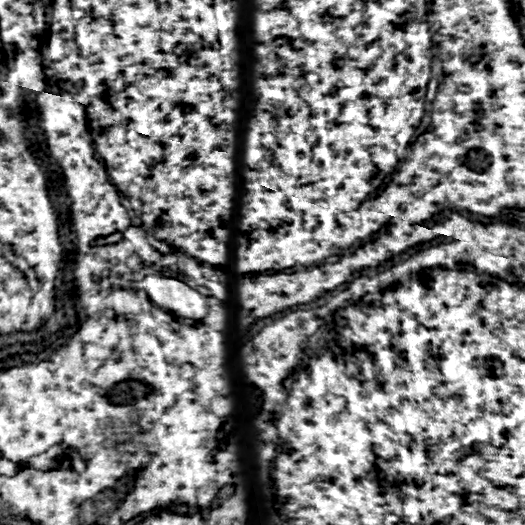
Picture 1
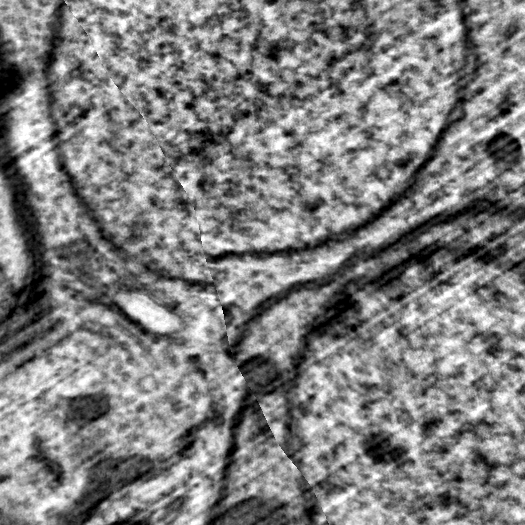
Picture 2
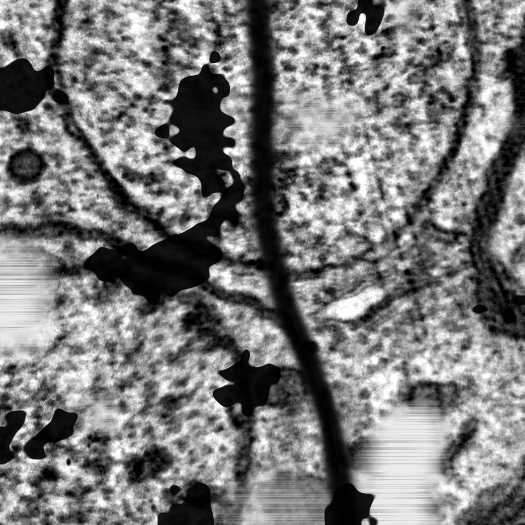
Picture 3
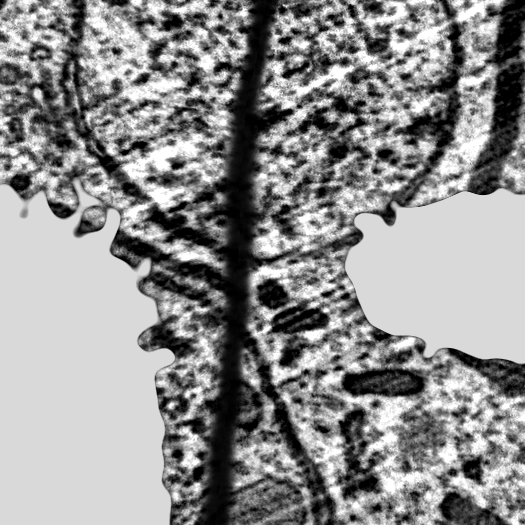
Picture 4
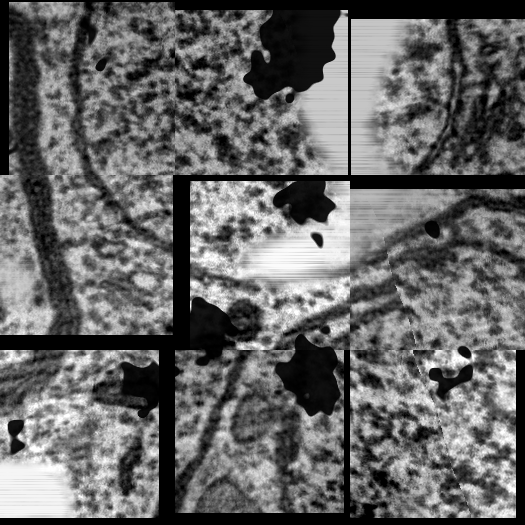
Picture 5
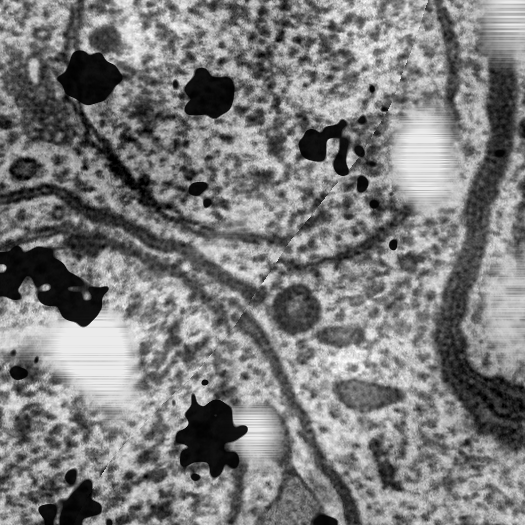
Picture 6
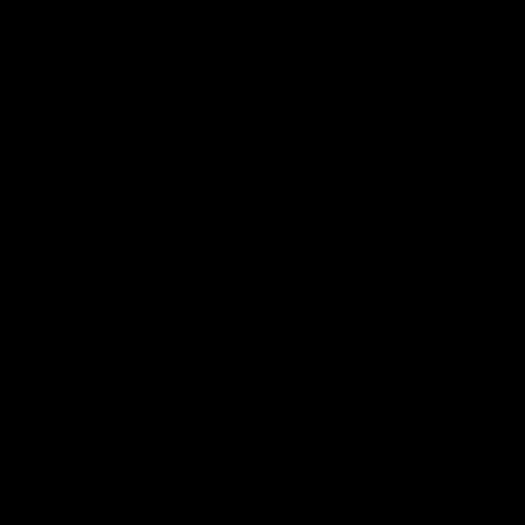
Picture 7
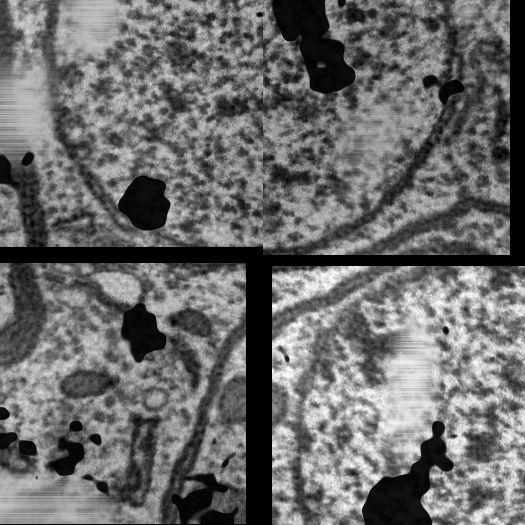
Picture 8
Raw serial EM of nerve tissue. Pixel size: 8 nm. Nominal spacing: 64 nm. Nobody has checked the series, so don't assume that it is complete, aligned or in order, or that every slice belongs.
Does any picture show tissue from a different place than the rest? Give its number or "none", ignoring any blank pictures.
none

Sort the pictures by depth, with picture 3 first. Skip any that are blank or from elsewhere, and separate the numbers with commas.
3, 2, 1, 8, 4, 5, 6

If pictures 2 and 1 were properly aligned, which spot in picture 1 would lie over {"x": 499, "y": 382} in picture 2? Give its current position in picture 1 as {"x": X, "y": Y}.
{"x": 505, "y": 404}

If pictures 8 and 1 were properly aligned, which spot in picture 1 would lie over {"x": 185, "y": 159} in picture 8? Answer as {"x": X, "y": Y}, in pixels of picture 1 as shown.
{"x": 220, "y": 179}

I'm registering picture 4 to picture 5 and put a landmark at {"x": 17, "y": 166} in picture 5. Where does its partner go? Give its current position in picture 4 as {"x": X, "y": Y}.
{"x": 510, "y": 147}

